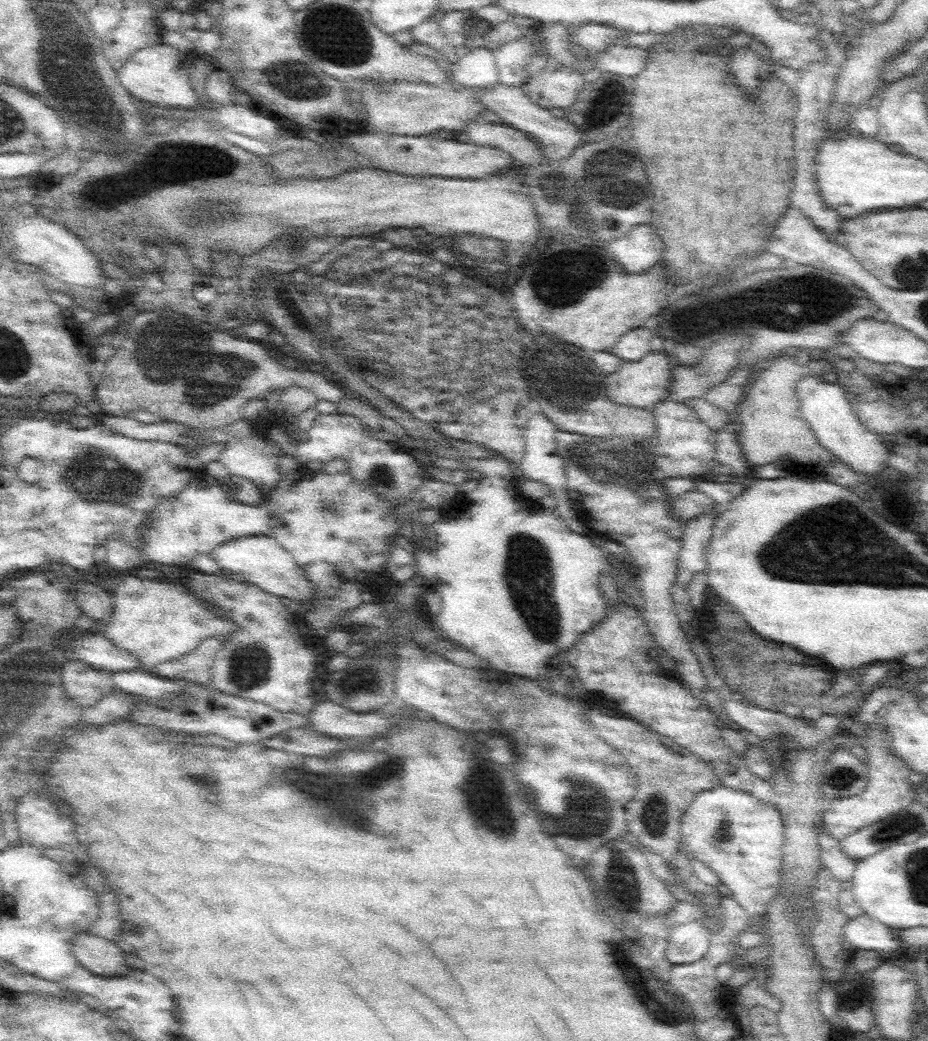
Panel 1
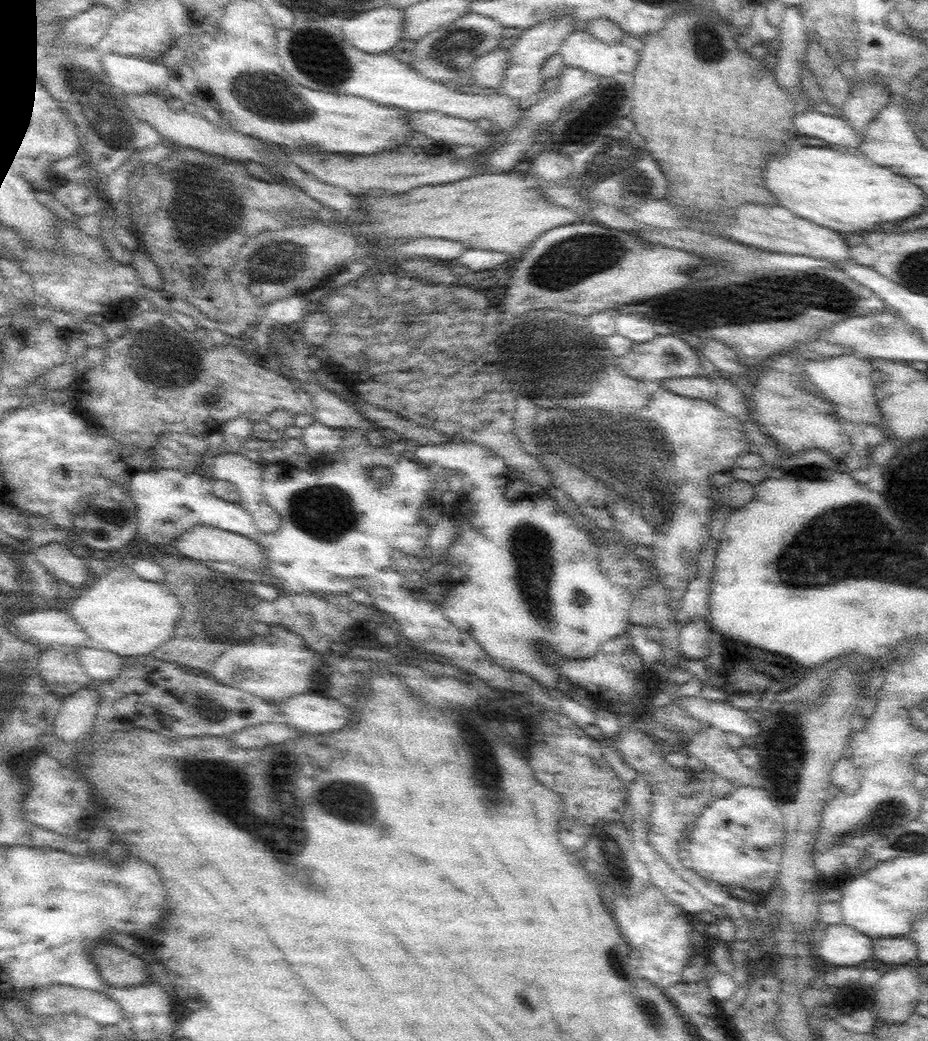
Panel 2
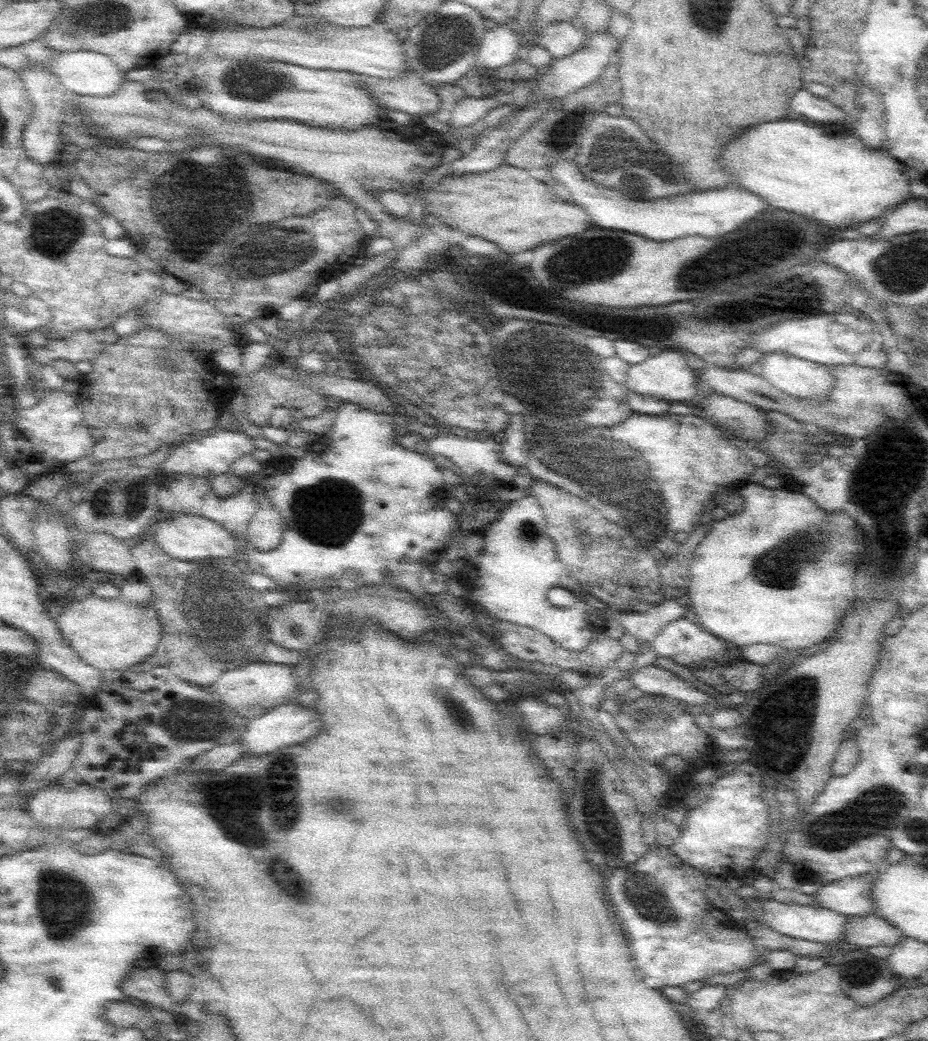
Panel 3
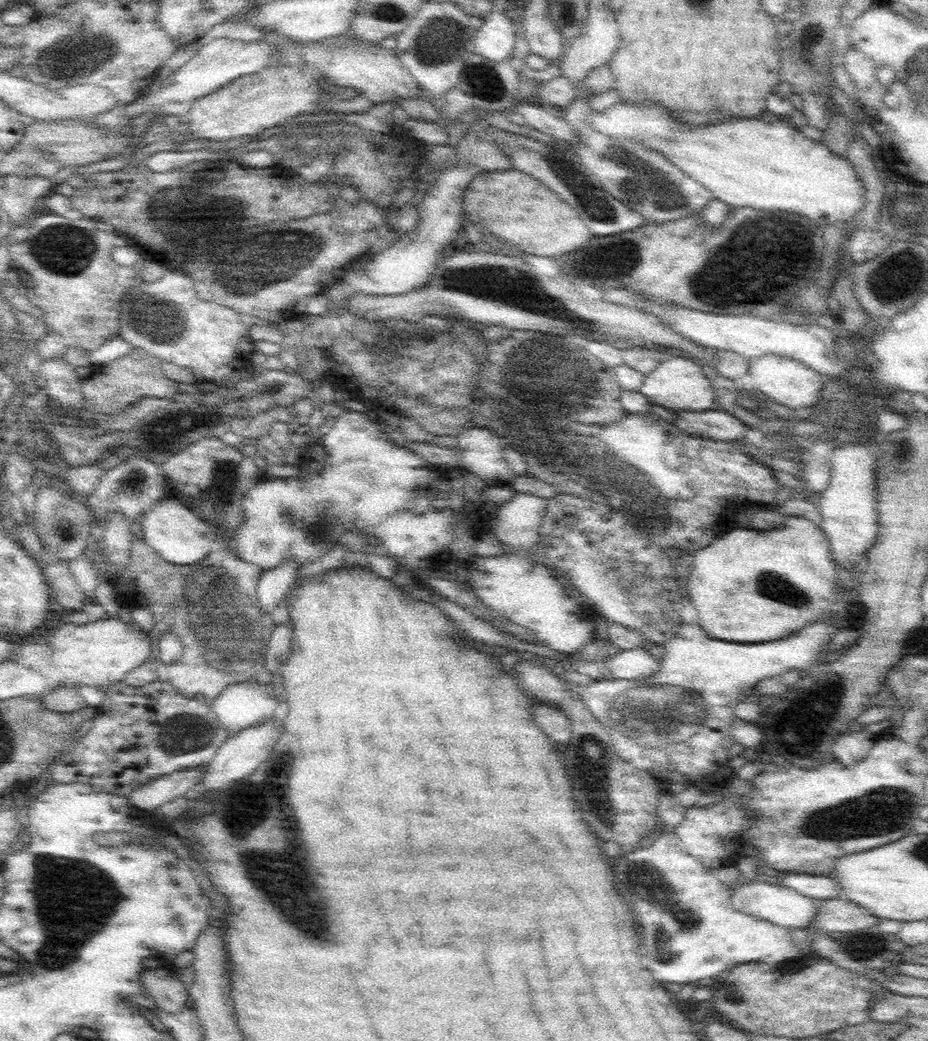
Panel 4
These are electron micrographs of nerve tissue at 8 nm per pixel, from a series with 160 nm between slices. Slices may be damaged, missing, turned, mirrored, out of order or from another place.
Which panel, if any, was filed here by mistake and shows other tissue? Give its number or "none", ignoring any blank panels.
none

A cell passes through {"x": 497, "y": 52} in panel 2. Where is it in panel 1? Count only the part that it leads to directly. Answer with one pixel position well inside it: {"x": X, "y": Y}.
{"x": 478, "y": 69}

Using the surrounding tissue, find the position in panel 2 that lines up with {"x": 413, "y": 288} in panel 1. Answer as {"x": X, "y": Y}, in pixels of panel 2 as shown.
{"x": 402, "y": 299}

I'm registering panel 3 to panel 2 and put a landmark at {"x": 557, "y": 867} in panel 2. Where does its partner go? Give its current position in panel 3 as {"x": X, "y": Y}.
{"x": 555, "y": 864}

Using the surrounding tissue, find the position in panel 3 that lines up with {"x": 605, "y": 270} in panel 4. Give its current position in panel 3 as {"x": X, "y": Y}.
{"x": 603, "y": 262}

